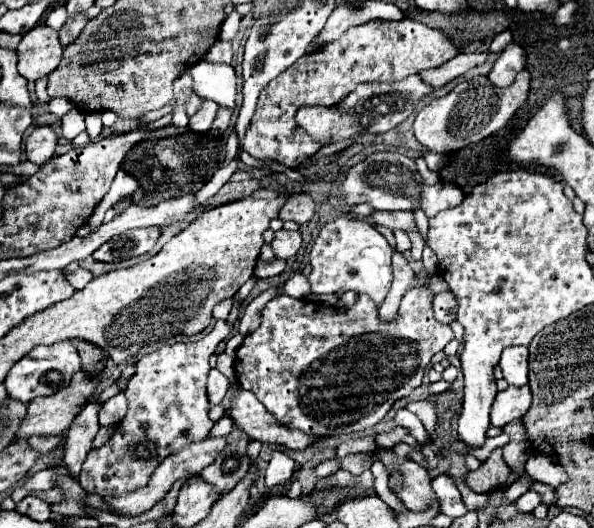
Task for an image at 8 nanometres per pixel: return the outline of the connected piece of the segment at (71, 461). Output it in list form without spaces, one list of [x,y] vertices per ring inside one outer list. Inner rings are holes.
[[[90,401],[80,415],[74,419],[72,427],[68,429],[68,439],[66,439],[66,455],[64,455],[64,465],[70,473],[70,477],[78,479],[82,463],[86,459],[86,453],[92,449],[92,441],[100,429],[98,425],[98,411],[100,403]]]

